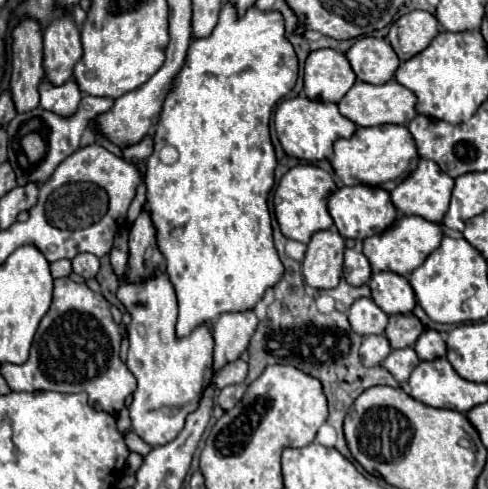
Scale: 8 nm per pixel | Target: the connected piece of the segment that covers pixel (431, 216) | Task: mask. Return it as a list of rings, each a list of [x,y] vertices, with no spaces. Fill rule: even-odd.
[[[421,159],[417,169],[389,195],[401,215],[417,215],[431,223],[441,223],[447,213],[451,189],[453,179],[433,161]]]

